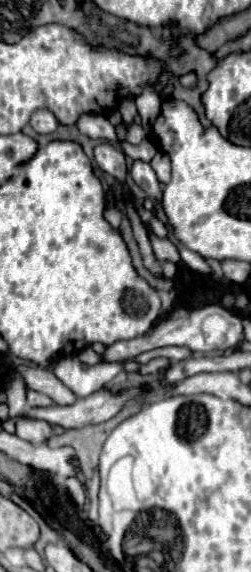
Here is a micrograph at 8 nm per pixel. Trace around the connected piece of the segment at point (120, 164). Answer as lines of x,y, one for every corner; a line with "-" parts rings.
109,142
97,144
95,146
95,162
99,164
101,170
115,176
119,182
125,180
125,174
127,174
125,154
121,150
117,150
113,144
109,144

